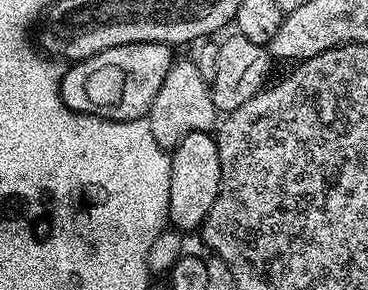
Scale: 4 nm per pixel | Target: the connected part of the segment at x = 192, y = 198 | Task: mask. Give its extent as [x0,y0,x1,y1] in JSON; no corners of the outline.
[168,131,222,233]

